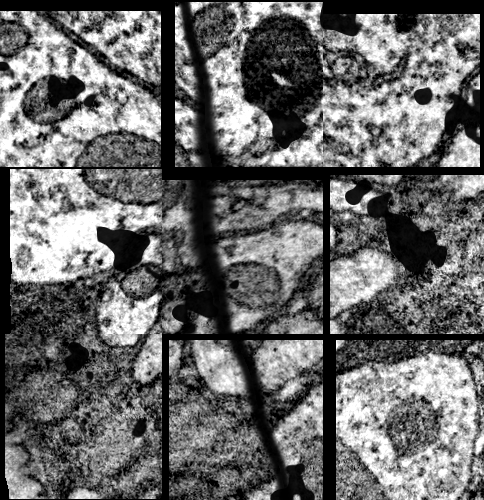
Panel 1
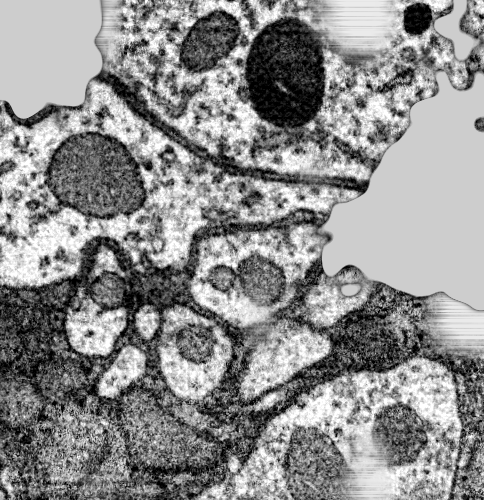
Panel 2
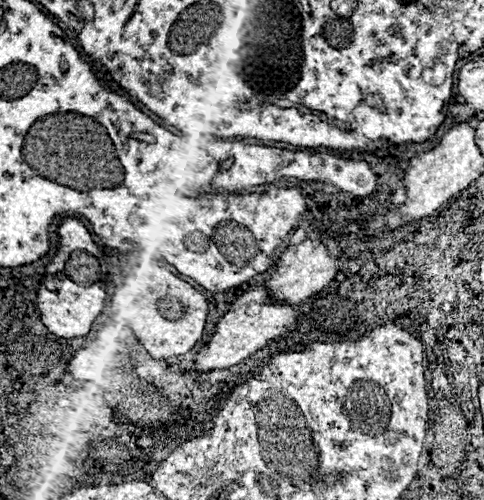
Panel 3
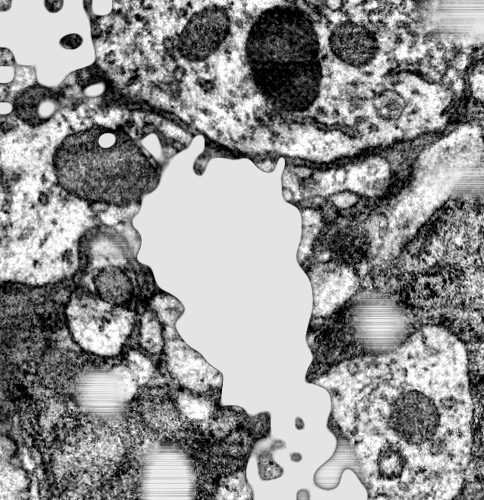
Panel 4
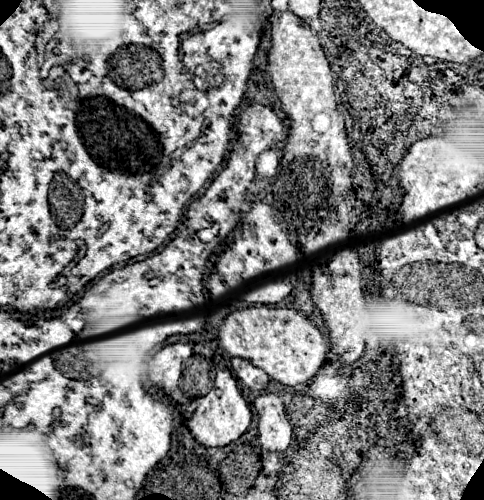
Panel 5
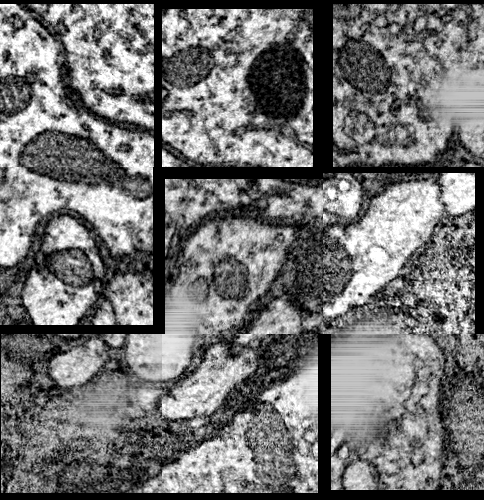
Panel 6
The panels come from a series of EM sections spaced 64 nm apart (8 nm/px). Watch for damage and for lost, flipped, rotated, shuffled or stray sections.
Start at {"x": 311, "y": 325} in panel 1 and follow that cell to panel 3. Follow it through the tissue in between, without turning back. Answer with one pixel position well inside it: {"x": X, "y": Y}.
{"x": 256, "y": 319}

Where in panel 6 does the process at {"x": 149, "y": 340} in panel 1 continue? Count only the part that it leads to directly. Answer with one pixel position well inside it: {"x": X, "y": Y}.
{"x": 73, "y": 369}

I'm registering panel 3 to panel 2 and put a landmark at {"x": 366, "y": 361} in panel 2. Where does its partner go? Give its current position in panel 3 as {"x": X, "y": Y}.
{"x": 340, "y": 334}

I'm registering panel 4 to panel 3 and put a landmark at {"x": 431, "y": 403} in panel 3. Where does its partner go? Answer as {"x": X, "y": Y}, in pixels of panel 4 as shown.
{"x": 479, "y": 404}

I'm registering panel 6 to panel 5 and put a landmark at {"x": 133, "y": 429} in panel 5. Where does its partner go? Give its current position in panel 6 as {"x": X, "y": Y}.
{"x": 5, "y": 228}

